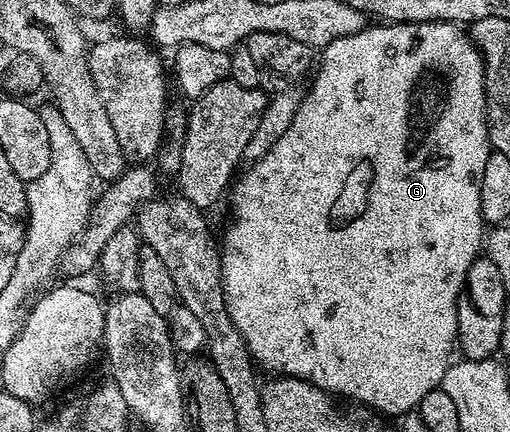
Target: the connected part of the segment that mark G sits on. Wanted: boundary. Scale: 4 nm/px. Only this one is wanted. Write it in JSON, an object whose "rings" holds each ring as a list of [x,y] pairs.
{"rings":[[[431,21],[430,23],[406,23],[398,25],[395,23],[372,23],[362,31],[354,35],[346,35],[334,39],[325,45],[322,50],[324,56],[324,66],[320,70],[315,70],[316,78],[312,81],[308,93],[303,94],[298,111],[286,127],[282,139],[274,143],[272,152],[262,155],[262,159],[251,162],[235,178],[234,184],[230,189],[232,197],[232,222],[228,225],[228,230],[224,233],[224,247],[220,254],[220,270],[222,271],[222,283],[224,284],[224,298],[226,307],[230,311],[230,319],[234,319],[234,327],[246,339],[246,347],[252,353],[252,360],[256,362],[261,370],[269,369],[269,374],[283,375],[285,377],[297,377],[303,381],[311,381],[320,389],[325,389],[330,394],[339,395],[352,403],[359,403],[380,415],[403,415],[411,413],[419,406],[420,401],[430,391],[441,388],[444,376],[448,370],[450,362],[453,360],[454,346],[456,339],[456,308],[460,292],[464,290],[466,283],[466,271],[475,263],[476,258],[481,256],[484,238],[486,236],[486,222],[480,210],[480,188],[482,187],[482,171],[486,171],[486,159],[492,154],[492,140],[488,138],[488,100],[486,99],[486,83],[484,82],[484,60],[480,50],[472,42],[471,36],[464,33],[459,24],[450,21]]]}

